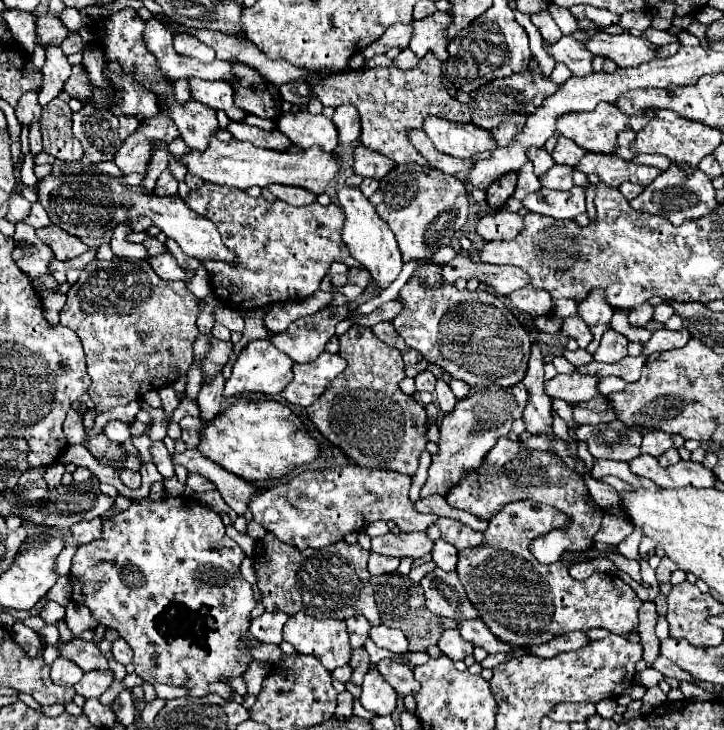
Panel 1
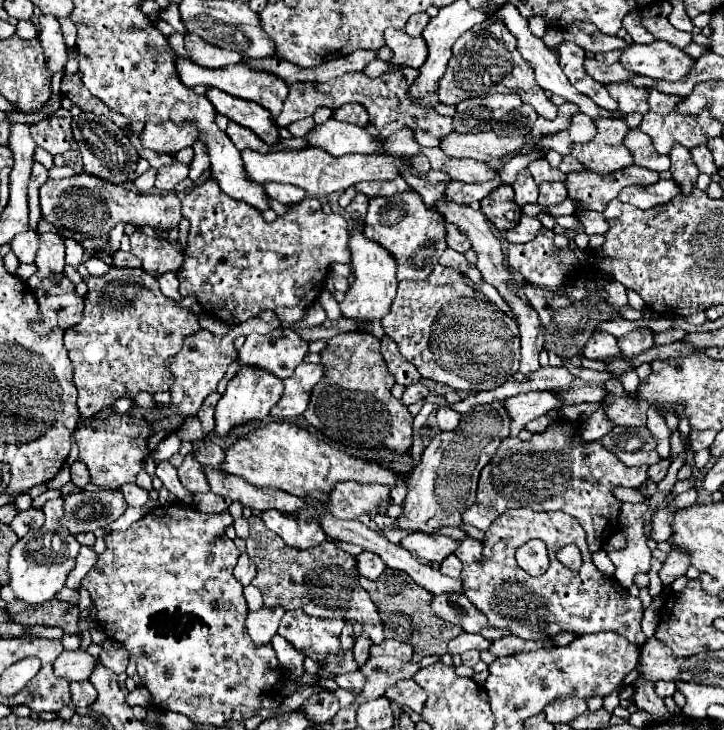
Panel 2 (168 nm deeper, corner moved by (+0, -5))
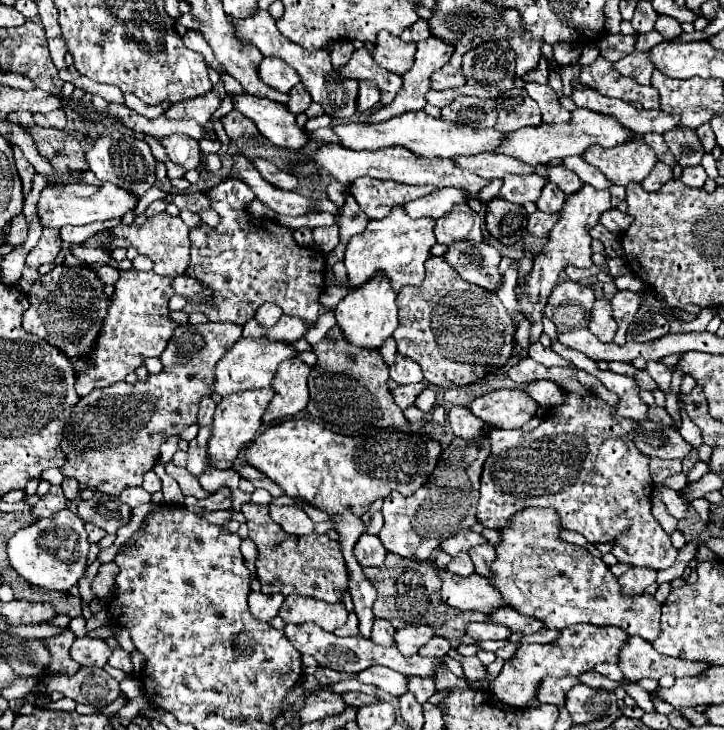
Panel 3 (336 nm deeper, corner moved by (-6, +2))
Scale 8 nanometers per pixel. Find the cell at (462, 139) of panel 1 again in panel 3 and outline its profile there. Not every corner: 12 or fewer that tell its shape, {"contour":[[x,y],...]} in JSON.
{"contour":[[576,107],[570,123],[518,129],[498,151],[530,165],[638,135]]}

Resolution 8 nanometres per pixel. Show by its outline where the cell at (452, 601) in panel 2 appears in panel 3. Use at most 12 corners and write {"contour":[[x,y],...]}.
{"contour":[[514,609],[494,613],[492,621],[500,621],[512,633],[532,635],[544,629],[542,621],[524,617]]}

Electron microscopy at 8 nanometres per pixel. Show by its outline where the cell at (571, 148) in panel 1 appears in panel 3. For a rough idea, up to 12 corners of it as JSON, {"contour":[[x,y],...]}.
{"contour":[[566,157],[564,167],[594,189],[612,185],[582,157]]}

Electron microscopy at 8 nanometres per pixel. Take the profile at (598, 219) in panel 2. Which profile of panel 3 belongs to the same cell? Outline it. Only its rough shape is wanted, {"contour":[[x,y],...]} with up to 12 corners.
{"contour":[[608,209],[600,217],[612,235],[620,237],[634,223],[632,215]]}

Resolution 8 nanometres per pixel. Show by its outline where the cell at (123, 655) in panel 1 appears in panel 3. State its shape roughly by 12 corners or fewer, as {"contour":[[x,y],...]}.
{"contour":[[120,649],[112,651],[108,665],[132,673],[130,653]]}

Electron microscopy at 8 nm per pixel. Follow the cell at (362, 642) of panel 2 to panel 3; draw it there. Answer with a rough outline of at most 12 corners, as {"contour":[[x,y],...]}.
{"contour":[[272,425],[248,463],[334,521],[362,637],[376,589],[360,517],[410,497],[442,455],[426,433]]}

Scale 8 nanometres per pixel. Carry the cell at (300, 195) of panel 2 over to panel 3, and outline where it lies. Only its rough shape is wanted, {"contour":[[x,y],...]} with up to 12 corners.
{"contour":[[252,159],[268,183],[278,189],[296,189],[298,179],[272,161]]}

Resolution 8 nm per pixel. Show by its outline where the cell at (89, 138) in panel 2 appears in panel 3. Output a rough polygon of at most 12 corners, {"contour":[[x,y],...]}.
{"contour":[[116,121],[86,153],[90,171],[134,197],[156,185],[150,145]]}

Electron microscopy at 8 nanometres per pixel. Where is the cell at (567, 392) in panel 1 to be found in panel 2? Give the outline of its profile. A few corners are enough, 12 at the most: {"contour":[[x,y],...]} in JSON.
{"contour":[[532,390],[506,398],[510,436],[534,418],[558,408],[554,390]]}

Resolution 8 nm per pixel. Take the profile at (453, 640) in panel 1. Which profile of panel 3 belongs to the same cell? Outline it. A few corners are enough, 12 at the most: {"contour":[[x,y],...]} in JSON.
{"contour":[[490,619],[466,627],[476,641],[504,640],[510,629]]}

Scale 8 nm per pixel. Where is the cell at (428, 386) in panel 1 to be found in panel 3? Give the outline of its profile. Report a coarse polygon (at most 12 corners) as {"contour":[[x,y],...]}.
{"contour":[[424,383],[392,389],[394,401],[400,409],[414,405]]}

